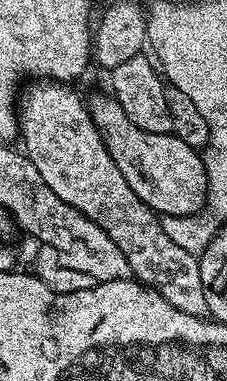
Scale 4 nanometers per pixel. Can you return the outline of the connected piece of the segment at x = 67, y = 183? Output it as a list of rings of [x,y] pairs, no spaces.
[[[39,80],[27,95],[22,95],[21,105],[18,107],[19,116],[19,138],[21,139],[21,150],[27,158],[33,162],[37,171],[41,172],[42,179],[67,204],[71,204],[77,212],[84,214],[101,228],[105,235],[109,236],[121,248],[122,255],[129,262],[134,281],[143,283],[144,286],[153,288],[173,308],[180,312],[189,312],[189,316],[207,318],[207,305],[205,304],[205,288],[201,288],[201,268],[196,255],[185,252],[185,248],[177,248],[169,236],[165,236],[165,230],[159,223],[160,215],[150,210],[129,188],[129,180],[121,176],[121,168],[109,156],[109,148],[101,140],[101,132],[93,124],[91,111],[85,98],[82,98],[71,84],[53,82],[50,80]]]

